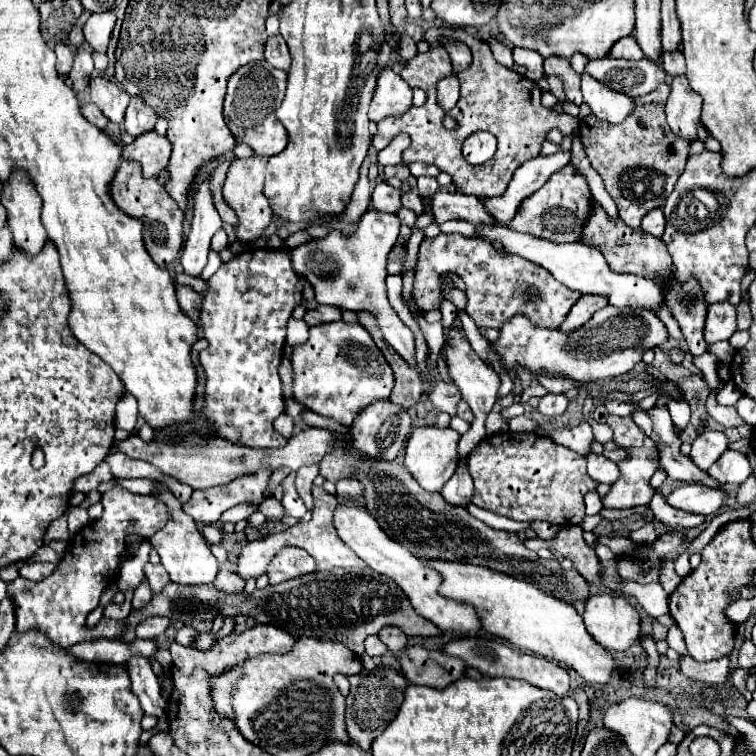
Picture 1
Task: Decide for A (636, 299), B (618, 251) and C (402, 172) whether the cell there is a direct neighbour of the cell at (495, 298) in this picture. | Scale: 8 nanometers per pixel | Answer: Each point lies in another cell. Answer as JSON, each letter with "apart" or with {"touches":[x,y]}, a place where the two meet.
{"A":{"touches":[543,267]},"B":"apart","C":"apart"}

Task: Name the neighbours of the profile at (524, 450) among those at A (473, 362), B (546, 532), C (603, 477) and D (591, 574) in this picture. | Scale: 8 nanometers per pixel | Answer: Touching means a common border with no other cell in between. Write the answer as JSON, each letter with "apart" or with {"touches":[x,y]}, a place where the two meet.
{"A":{"touches":[473,448]},"B":{"touches":[546,521]},"C":{"touches":[587,472]},"D":{"touches":[570,525]}}

